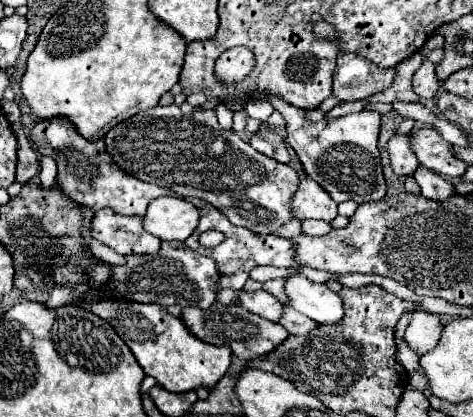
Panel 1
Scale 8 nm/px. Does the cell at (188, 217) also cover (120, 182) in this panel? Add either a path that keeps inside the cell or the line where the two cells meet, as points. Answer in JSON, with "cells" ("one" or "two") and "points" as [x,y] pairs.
{"cells":"two","points":[[143,216],[146,214],[148,205],[154,199],[171,194]]}

